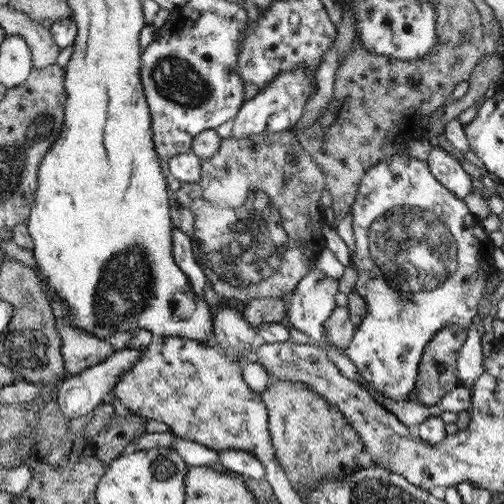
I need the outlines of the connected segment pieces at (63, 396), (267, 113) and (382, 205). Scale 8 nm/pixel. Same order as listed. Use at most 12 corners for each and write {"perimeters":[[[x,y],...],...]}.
{"perimeters":[[[143,350],[116,351],[64,379],[54,395],[68,421],[94,411]],[[280,74],[236,115],[231,137],[291,130],[318,86]],[[395,153],[351,206],[367,316],[344,353],[408,402],[467,328],[494,244],[427,161]]]}

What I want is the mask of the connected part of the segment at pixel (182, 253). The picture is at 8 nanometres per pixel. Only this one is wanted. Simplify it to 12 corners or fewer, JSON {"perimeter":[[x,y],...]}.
{"perimeter":[[172,229],[173,257],[202,297],[206,276],[194,258],[192,240]]}

